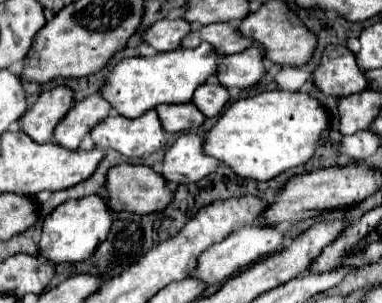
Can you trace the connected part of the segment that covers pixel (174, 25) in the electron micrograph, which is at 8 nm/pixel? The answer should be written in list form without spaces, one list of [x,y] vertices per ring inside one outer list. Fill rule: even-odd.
[[[159,20],[151,28],[147,28],[141,36],[141,40],[149,46],[153,46],[157,52],[169,52],[177,50],[181,44],[181,38],[191,30],[189,22],[185,20]]]

